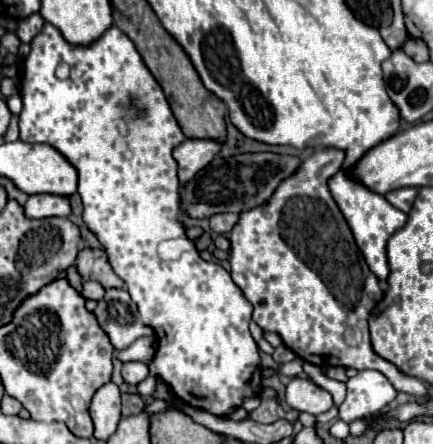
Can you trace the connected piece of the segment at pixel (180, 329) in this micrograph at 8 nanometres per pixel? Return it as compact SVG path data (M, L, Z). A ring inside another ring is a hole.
M49 22L43 24L41 32L31 40L31 52L29 56L25 58L25 64L23 64L23 72L21 72L21 100L23 100L23 110L19 114L19 138L23 142L43 142L43 144L49 144L53 146L57 152L61 152L77 170L79 174L79 182L77 182L77 192L81 196L81 202L83 202L83 222L85 226L97 236L97 240L101 242L101 246L105 248L105 254L107 254L107 260L113 268L113 272L127 284L127 292L131 294L131 300L137 304L139 308L139 314L141 314L141 322L149 328L153 328L155 336L157 336L157 350L153 354L153 358L147 362L149 366L149 374L153 378L157 378L157 382L161 384L167 384L173 394L183 400L185 404L189 406L195 406L195 408L201 408L209 414L215 414L215 416L221 416L221 418L227 418L231 416L237 408L241 408L243 400L245 398L251 398L251 396L257 396L263 388L261 384L261 358L259 358L259 348L249 332L249 322L251 322L251 312L253 312L253 306L245 300L243 292L237 288L237 284L231 280L229 272L217 264L217 262L205 262L195 244L187 238L185 234L185 226L181 224L179 220L179 214L181 214L181 198L179 198L179 180L177 180L177 162L173 160L171 152L175 146L179 146L185 136L181 132L181 128L177 126L177 120L173 118L171 114L171 108L167 104L167 98L161 90L161 86L157 84L157 80L153 78L153 74L147 70L147 66L143 64L137 48L133 46L133 42L129 40L127 34L123 34L121 30L117 30L117 26L111 26L107 28L95 42L87 44L87 46L73 46L69 44L63 34ZM65 62L69 66L69 78L67 80L59 80L55 76L55 68Z

